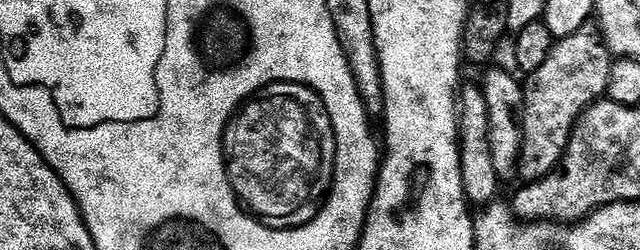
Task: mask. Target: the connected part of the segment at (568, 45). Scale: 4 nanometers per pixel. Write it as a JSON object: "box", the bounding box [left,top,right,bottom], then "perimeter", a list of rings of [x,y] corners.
{"box":[519,28,613,183],"perimeter":[[[585,28],[568,38],[553,41],[550,56],[523,83],[524,139],[520,149],[519,177],[525,183],[537,182],[552,173],[564,158],[572,139],[572,130],[584,111],[607,95],[613,55],[601,35]]]}

